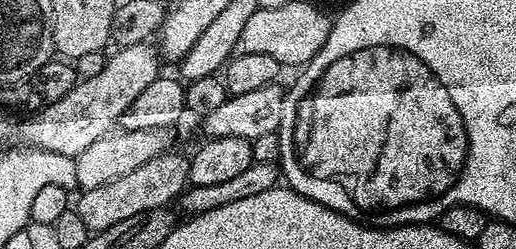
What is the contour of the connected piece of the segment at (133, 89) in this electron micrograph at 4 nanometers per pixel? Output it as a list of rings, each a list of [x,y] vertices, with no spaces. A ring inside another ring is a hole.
[[[148,42],[117,47],[115,51],[113,56],[105,59],[102,74],[83,77],[70,90],[70,94],[25,119],[28,121],[21,126],[20,136],[27,147],[75,158],[119,125],[120,115],[130,106],[130,102],[134,102],[134,98],[138,98],[138,94],[142,94],[142,90],[146,90],[146,86],[161,75],[162,60],[157,49]]]

